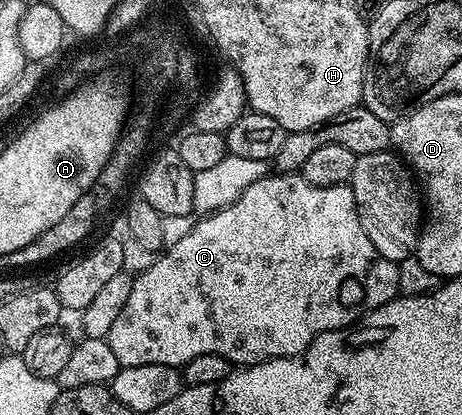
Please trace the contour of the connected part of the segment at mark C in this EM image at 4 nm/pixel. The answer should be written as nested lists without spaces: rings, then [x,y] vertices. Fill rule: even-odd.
[[[271,172],[267,177],[257,180],[257,184],[249,184],[245,192],[233,204],[229,204],[224,210],[216,210],[213,214],[200,217],[181,240],[170,243],[158,255],[159,258],[152,266],[144,268],[140,274],[134,275],[135,283],[133,292],[129,292],[129,301],[125,308],[121,308],[121,316],[109,328],[106,339],[109,348],[117,355],[120,367],[136,366],[137,364],[165,364],[182,368],[193,356],[205,356],[206,354],[220,354],[228,358],[233,364],[240,367],[252,366],[265,360],[274,358],[292,358],[297,356],[311,343],[321,332],[326,330],[341,330],[344,326],[352,325],[351,306],[343,299],[343,290],[347,290],[354,284],[357,289],[363,290],[364,307],[367,310],[375,310],[391,302],[399,294],[399,268],[396,263],[381,256],[377,248],[373,248],[373,240],[365,236],[365,228],[361,228],[361,220],[357,216],[357,200],[353,200],[353,192],[350,185],[342,186],[314,186],[305,180],[299,172]]]

